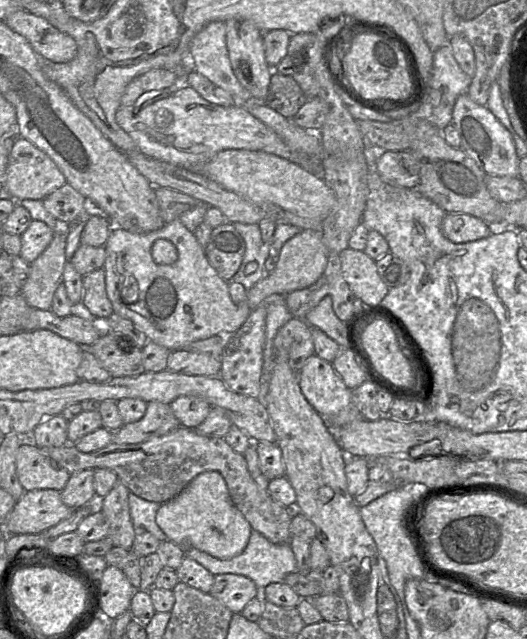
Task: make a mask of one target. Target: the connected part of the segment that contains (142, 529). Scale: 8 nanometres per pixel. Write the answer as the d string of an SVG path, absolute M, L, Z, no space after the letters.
M129 493L130 515L136 534L150 532L160 542L168 540L167 535L156 523L156 515L161 505Z

